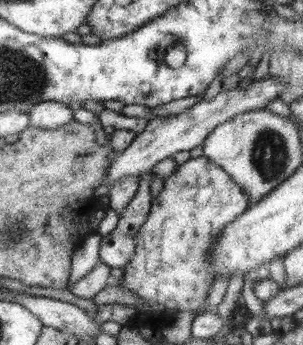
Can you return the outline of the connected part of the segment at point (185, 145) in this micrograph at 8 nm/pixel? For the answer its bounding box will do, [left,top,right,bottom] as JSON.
[104,73,283,186]

